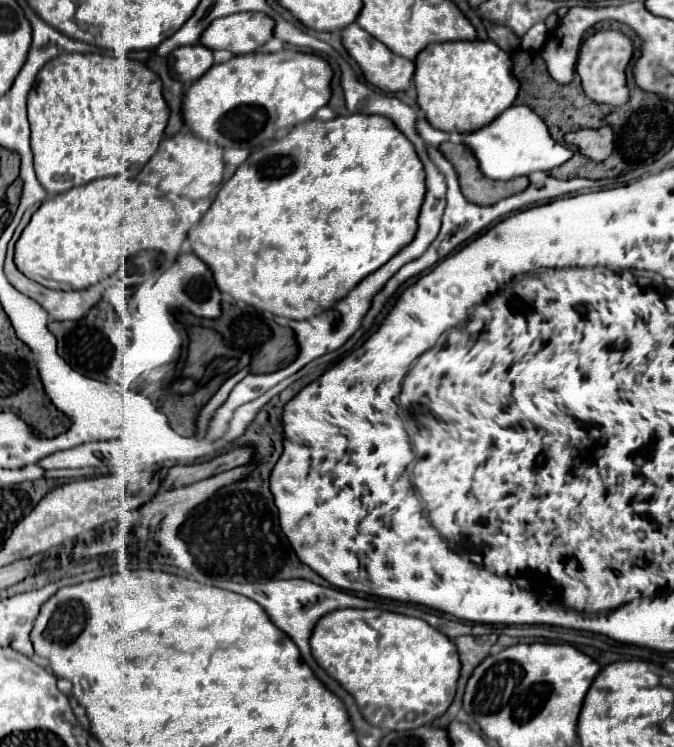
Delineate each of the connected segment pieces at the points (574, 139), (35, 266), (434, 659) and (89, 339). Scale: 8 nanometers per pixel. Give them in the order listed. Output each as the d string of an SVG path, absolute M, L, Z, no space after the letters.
M602 126L598 130L586 128L586 130L578 130L578 132L568 132L564 136L564 140L568 144L574 144L582 156L586 156L594 162L606 160L614 150L614 134L612 134L610 126Z
M120 176L100 178L42 202L16 242L14 264L30 280L52 290L84 290L110 276L122 276L120 280L130 286L140 286L146 280L154 280L154 268L166 270L174 262L188 230L200 221L196 210L198 208L192 206L192 202L170 202L166 198L152 196L144 184L136 180Z
M344 608L322 616L310 636L310 648L316 662L332 676L360 708L362 718L380 730L412 730L432 724L442 716L454 700L460 676L460 660L454 642L432 628L428 622L394 612L376 612L360 608Z
M106 298L100 300L84 318L76 320L76 322L50 322L48 330L56 336L58 340L58 354L80 374L96 378L96 380L106 380L106 370L112 364L114 358L114 346L108 340L108 336L104 334L104 320L106 320Z

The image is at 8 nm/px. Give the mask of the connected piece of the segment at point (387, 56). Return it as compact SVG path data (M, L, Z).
M350 24L342 30L342 44L348 50L348 54L356 60L356 64L360 66L364 78L380 88L382 92L398 92L398 90L406 90L412 82L414 76L414 62L402 56L394 56L382 42L378 42L376 38L372 38L370 34L366 34L360 26Z

